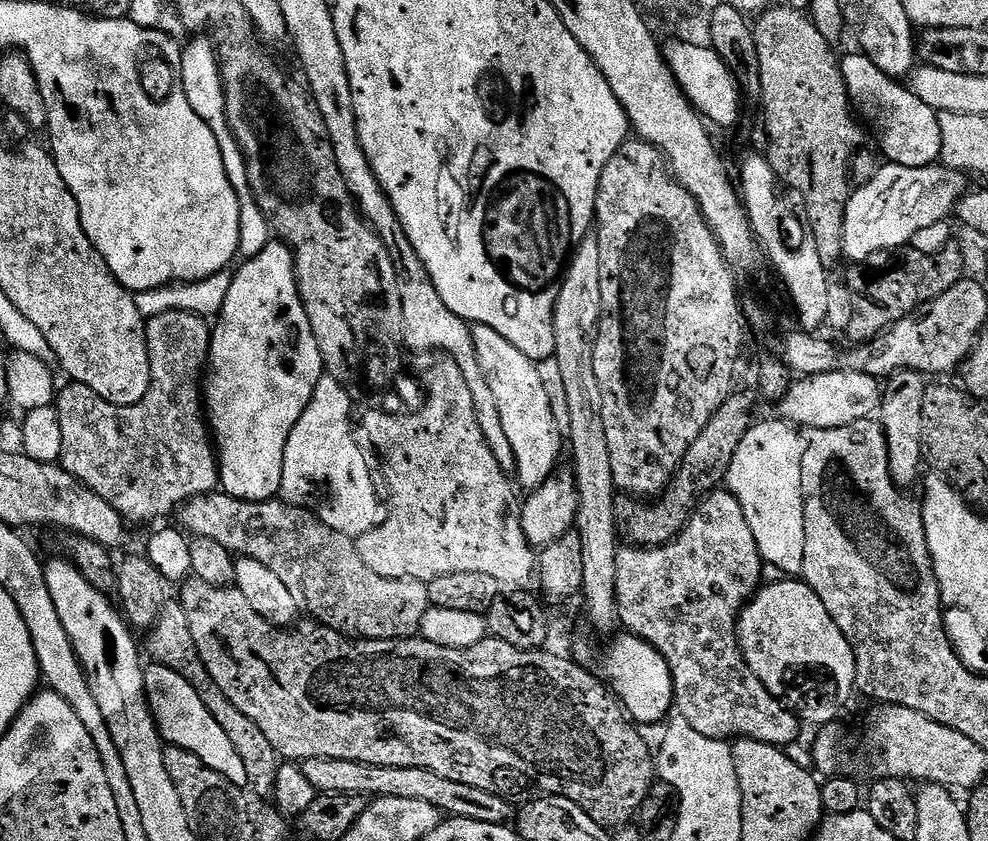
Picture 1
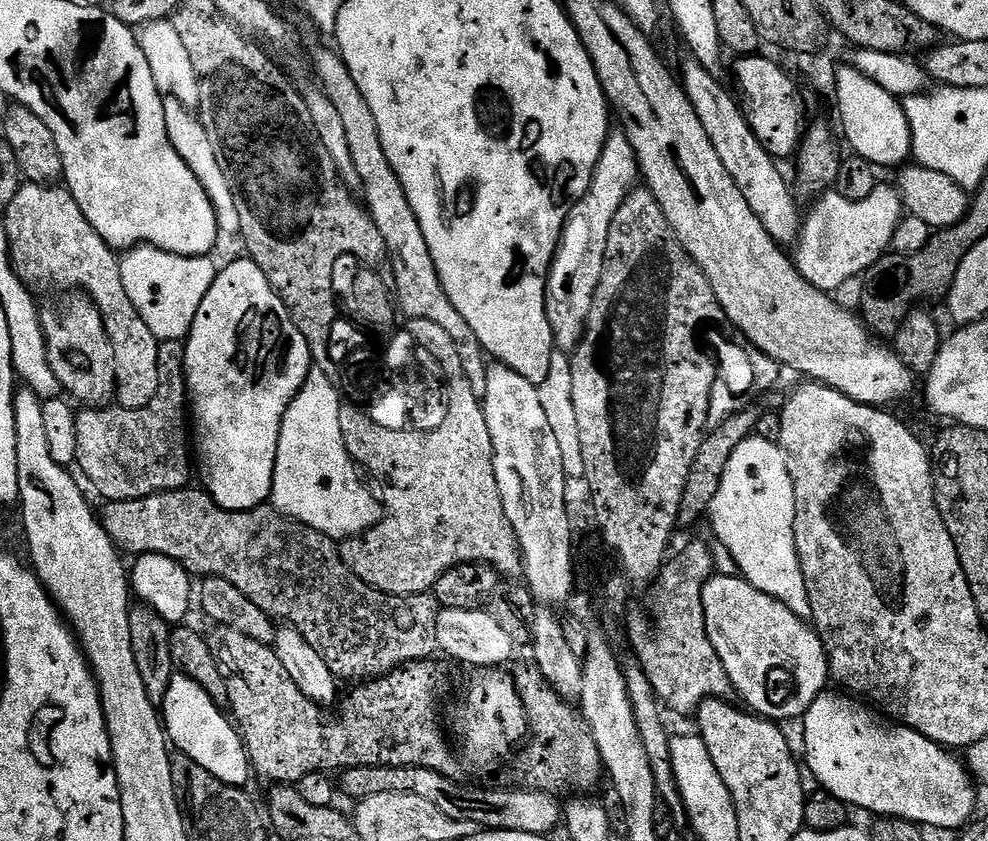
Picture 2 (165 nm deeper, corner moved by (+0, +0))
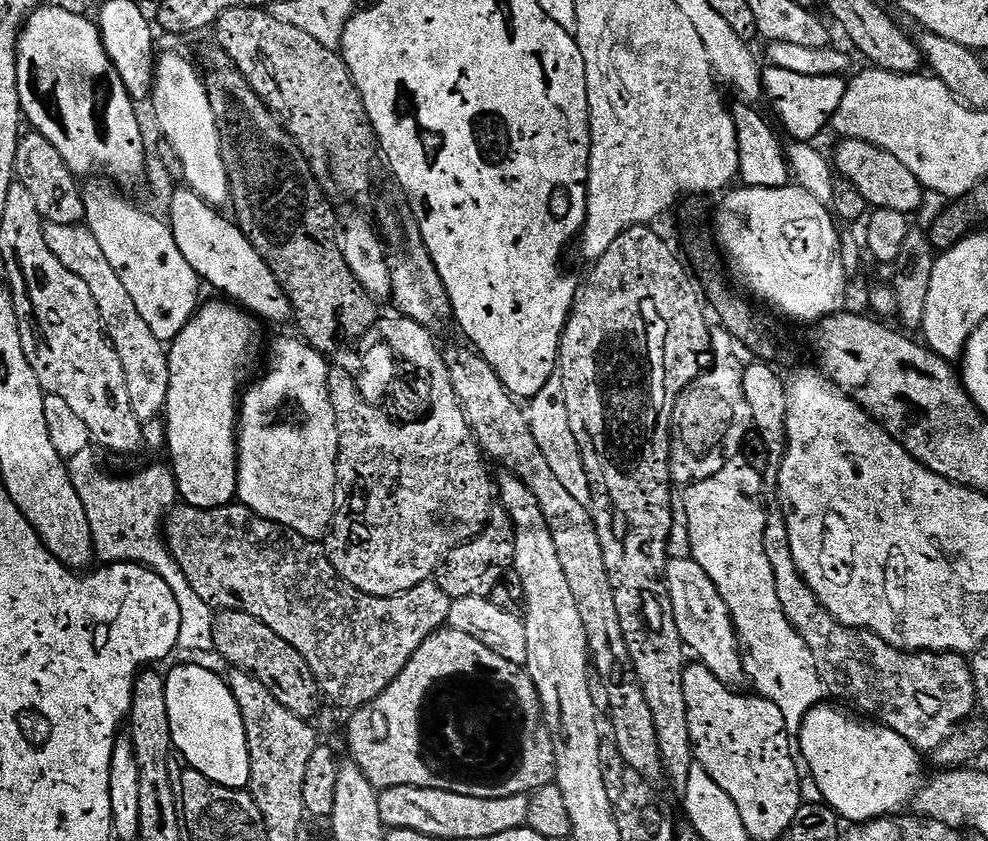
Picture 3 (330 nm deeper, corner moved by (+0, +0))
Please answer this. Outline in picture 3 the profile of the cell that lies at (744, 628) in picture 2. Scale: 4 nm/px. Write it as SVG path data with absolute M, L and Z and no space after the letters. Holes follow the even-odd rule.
M672 558L664 571L664 581L668 583L674 622L678 626L678 634L684 640L685 649L690 650L691 655L693 652L696 655L693 657L705 664L723 684L740 686L746 680L746 673L744 661L738 651L736 628L732 625L722 594L718 594L714 582L710 582L706 570L702 570L702 566L698 566L694 559Z

